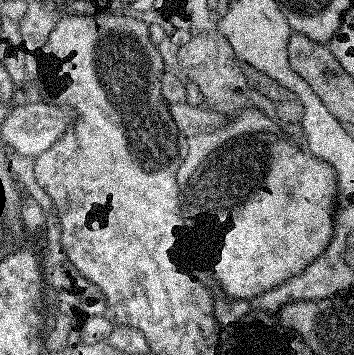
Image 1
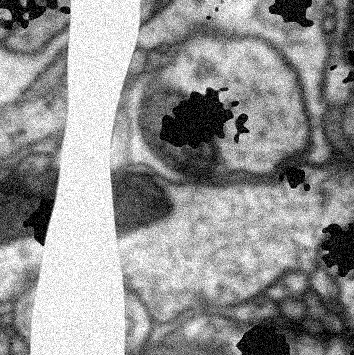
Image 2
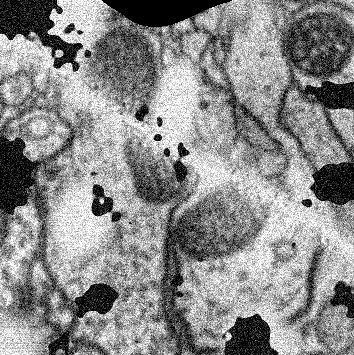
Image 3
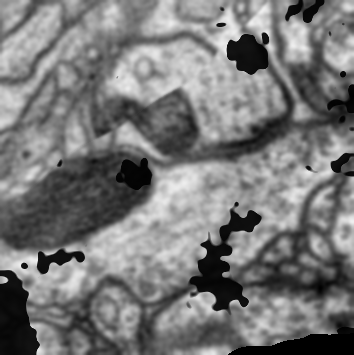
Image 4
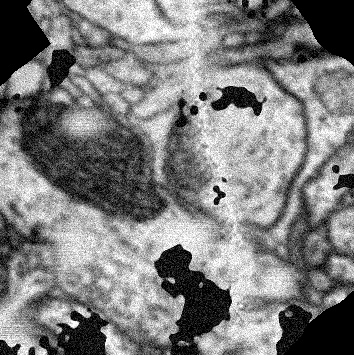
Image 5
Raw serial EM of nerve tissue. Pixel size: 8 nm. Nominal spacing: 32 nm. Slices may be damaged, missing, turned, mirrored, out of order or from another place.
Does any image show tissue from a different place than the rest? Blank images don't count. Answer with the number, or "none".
none

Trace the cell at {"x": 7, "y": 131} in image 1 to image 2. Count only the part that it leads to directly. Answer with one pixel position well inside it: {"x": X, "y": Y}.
{"x": 141, "y": 320}

